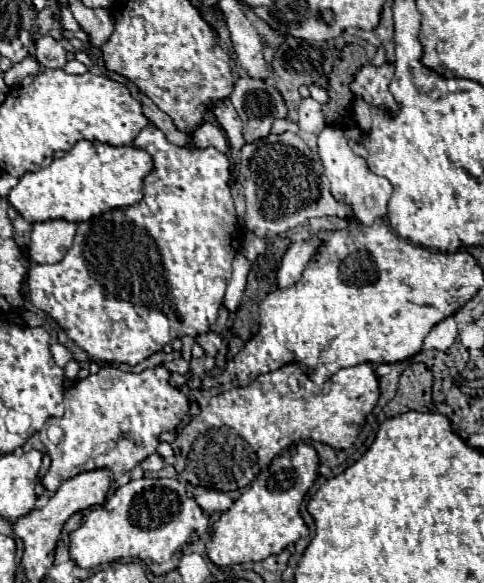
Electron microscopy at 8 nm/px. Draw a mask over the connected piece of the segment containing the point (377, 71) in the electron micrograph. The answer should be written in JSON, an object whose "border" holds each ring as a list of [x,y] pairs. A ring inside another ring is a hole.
{"border":[[[388,62],[382,64],[380,68],[366,64],[358,70],[354,82],[350,84],[350,90],[354,92],[354,96],[362,96],[368,104],[384,106],[386,110],[390,110],[390,114],[396,114],[398,106],[388,92],[392,76],[394,76],[394,66]]]}

